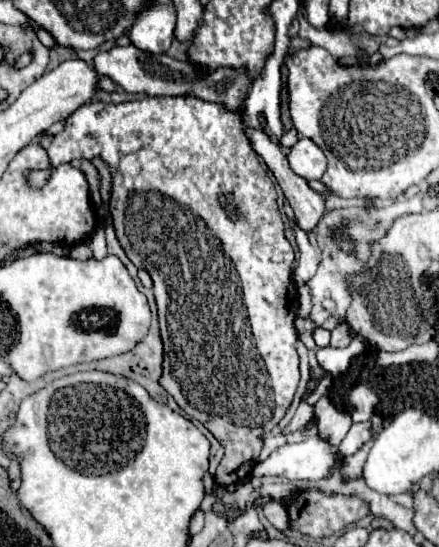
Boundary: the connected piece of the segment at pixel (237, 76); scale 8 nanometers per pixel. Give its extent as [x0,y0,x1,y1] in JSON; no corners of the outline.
[92,46,250,112]

